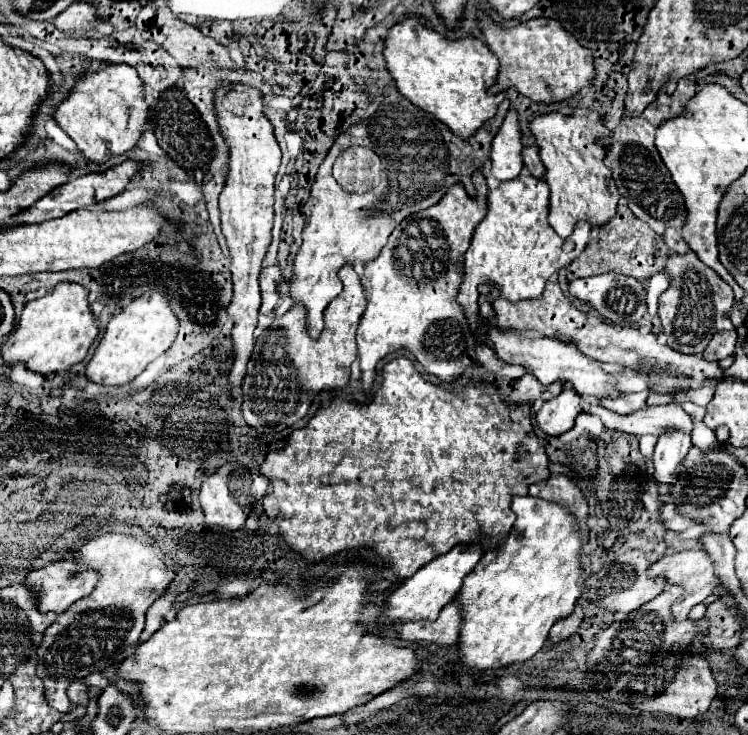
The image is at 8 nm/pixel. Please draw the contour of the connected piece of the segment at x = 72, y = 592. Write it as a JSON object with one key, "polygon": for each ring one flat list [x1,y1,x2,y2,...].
{"polygon":[[62,559,26,575,24,585,38,593,40,611,64,613,74,601,90,595,98,583,98,573,76,561]]}

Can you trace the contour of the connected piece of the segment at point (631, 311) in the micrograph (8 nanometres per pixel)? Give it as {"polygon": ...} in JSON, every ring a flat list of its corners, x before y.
{"polygon":[[602,273,586,279,574,279,570,281,570,295,590,303,596,307,596,311,616,325,636,323,646,313,646,289,644,285,634,277,624,277,622,273]]}

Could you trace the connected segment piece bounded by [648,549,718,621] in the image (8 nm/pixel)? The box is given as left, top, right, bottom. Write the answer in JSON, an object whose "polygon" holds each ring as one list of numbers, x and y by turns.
{"polygon":[[684,549,680,553,674,553,674,555,666,555,662,557,660,561,656,561,650,569,648,569,650,577,666,577,670,583,676,583,676,585,682,585,686,591,682,595,680,601,676,601,672,605,672,613,674,613,674,619,676,621,682,621,682,617,688,617,688,611,702,603,712,591,714,587,718,585,718,577,716,577,716,569,714,569,714,561,710,559,710,555,704,551,704,549]]}

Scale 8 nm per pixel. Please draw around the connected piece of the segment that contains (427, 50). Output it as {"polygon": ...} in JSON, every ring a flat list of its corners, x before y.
{"polygon":[[408,17,390,29,384,45,384,61,398,91,416,107,446,123,462,139,494,117,498,103,508,97,508,94,488,94,488,87,498,75,498,57,480,39,474,35,448,39,428,27,422,17]]}

